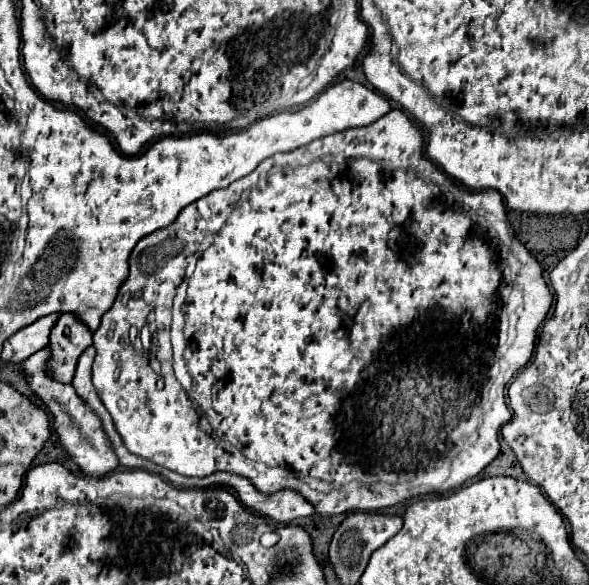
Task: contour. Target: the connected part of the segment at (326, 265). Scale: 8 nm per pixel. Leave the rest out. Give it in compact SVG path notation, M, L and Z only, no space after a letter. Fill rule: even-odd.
M392 109L392 111L388 111L388 113L386 113L386 115L384 115L384 117L380 117L380 119L378 119L378 121L374 121L374 123L370 123L370 125L366 125L366 127L356 127L356 129L346 129L346 131L340 131L340 133L334 133L334 135L328 135L328 137L322 137L322 139L316 139L316 141L312 141L312 143L310 143L310 145L304 145L304 147L298 147L298 149L294 149L294 151L288 151L288 153L276 153L276 155L274 155L274 157L270 157L270 159L266 159L266 161L262 161L262 163L260 163L260 165L258 165L258 167L256 167L256 169L255 169L255 170L254 170L254 171L252 171L252 173L250 173L250 175L246 175L246 176L245 176L245 177L244 177L244 179L240 179L240 181L236 181L236 183L232 183L232 185L228 185L228 187L226 187L226 189L220 189L220 191L214 191L214 193L212 193L212 195L206 195L206 197L204 197L204 199L198 199L198 201L196 201L196 203L190 203L190 205L188 205L188 207L184 207L184 209L182 209L182 211L180 211L180 215L178 215L178 217L176 217L176 219L174 219L174 221L172 221L172 223L170 223L170 225L168 225L168 227L162 227L162 229L160 229L160 231L156 231L156 233L152 233L152 235L146 235L146 237L144 237L144 239L142 239L142 241L140 241L140 243L138 243L138 245L136 245L136 251L132 251L132 259L130 259L130 275L128 275L128 279L126 279L126 281L124 281L124 283L122 283L122 285L120 285L120 291L118 291L118 295L120 295L120 297L116 297L116 301L114 301L114 305L112 305L112 307L110 307L110 309L108 309L108 311L106 311L106 313L104 313L104 315L102 315L102 321L100 321L100 327L98 327L98 329L96 329L96 333L94 333L94 347L96 347L96 359L94 359L94 369L92 369L92 373L94 373L94 379L92 379L92 381L94 381L94 387L96 387L96 393L98 393L98 395L100 395L100 399L102 399L102 403L104 403L104 407L106 407L106 409L108 409L108 413L110 413L110 415L112 415L112 419L114 419L114 425L116 425L116 429L118 429L118 433L120 433L120 437L122 437L122 441L124 441L124 445L126 445L126 447L128 447L128 451L132 451L132 453L134 453L134 455L140 455L140 457L144 457L144 459L148 459L148 461L154 461L154 463L158 463L158 465L162 465L162 467L168 467L168 469L172 469L172 471L176 471L176 473L182 473L182 475L194 475L194 477L206 477L206 475L210 475L210 473L214 473L214 471L230 471L230 473L238 473L238 475L244 475L244 477L248 477L248 479L250 479L250 481L252 481L252 485L256 485L256 487L258 487L258 491L264 491L264 493L272 493L272 491L278 491L278 489L294 489L294 491L298 491L298 493L300 493L300 495L302 495L302 497L306 497L306 499L308 499L308 501L310 501L310 503L312 503L312 505L314 505L314 507L316 507L316 513L320 513L320 515L340 515L340 513L348 513L348 511L354 511L354 509L358 509L358 511L370 511L370 512L374 512L374 511L380 511L380 510L383 510L383 509L385 509L385 508L388 508L388 507L390 507L390 505L396 505L396 503L401 503L401 502L406 502L406 501L408 501L408 500L409 500L409 499L411 499L411 498L414 498L414 497L420 497L420 496L423 496L423 495L426 495L426 494L430 494L430 493L448 493L448 491L452 491L452 489L458 489L458 487L462 487L462 485L464 485L464 483L466 483L466 481L468 481L468 479L472 479L472 477L476 477L476 475L478 475L478 473L480 473L480 471L482 471L482 469L484 469L484 467L486 467L486 465L490 465L490 463L492 463L492 461L494 461L494 459L496 459L496 455L498 455L498 451L500 451L500 443L498 443L498 433L500 433L500 429L502 429L502 425L506 425L506 423L508 423L508 421L510 421L510 419L512 419L512 409L510 409L510 407L508 407L508 405L506 405L506 397L505 397L505 387L506 387L506 385L507 385L507 383L508 383L508 382L509 382L509 381L510 381L510 380L511 380L511 378L512 378L512 377L513 377L513 376L514 376L514 375L515 375L515 374L516 374L516 373L517 373L517 372L518 372L518 369L520 369L520 367L524 367L524 365L526 365L526 363L528 363L528 361L530 361L530 357L532 357L532 351L534 351L534 339L536 339L536 331L538 331L538 327L540 327L540 323L542 323L542 321L544 321L544 319L546 319L546 315L548 315L548 309L550 309L550 305L552 305L552 302L553 302L553 295L550 295L550 291L548 291L548 285L546 285L546 281L544 281L544 277L542 277L542 269L540 269L540 267L538 267L538 265L536 265L536 261L534 261L534 259L532 259L532 257L530 257L530 252L529 252L529 251L528 251L528 250L527 250L527 249L526 249L526 247L524 247L524 245L522 245L522 243L520 243L520 241L518 241L518 239L516 239L516 236L515 236L515 233L514 233L514 230L513 230L513 228L512 228L512 226L511 226L511 225L510 225L510 223L508 223L508 219L507 219L507 210L506 210L506 207L505 207L505 204L504 204L504 201L502 201L502 197L500 197L500 194L499 194L499 193L498 193L498 192L497 192L497 191L466 191L466 189L460 189L460 187L458 187L458 185L456 185L456 183L454 183L454 181L452 181L452 179L450 179L450 177L448 177L448 175L444 175L444 173L442 173L442 171L438 171L438 169L436 169L436 165L434 165L434 163L432 163L432 165L430 165L430 167L414 167L414 165L418 165L418 163L416 163L416 161L418 161L418 155L422 155L422 145L424 145L424 139L422 139L422 135L420 135L420 129L418 129L418 127L416 127L416 125L414 125L414 123L412 123L412 121L410 121L410 119L408 119L408 117L406 117L406 113L404 113L404 111L400 111L400 109ZM368 159L372 159L372 161L378 161L378 163L388 163L388 165L392 165L392 167L380 167L380 165L378 165L378 163L372 163L372 161L368 161ZM218 225L222 225L222 229L220 229L220 231L218 231L218 233L216 233L216 235L214 235L214 239L212 239L212 243L210 243L210 247L206 247L206 249L204 249L204 253L202 253L202 257L200 257L200 261L198 261L198 265L196 265L196 271L194 271L194 275L192 275L192 277L190 277L190 289L188 289L188 299L186 299L186 287L188 287L188 281L186 281L186 279L184 279L184 271L186 271L186 267L188 267L188 259L190 259L190 257L192 257L192 255L194 255L194 253L196 253L196 251L198 251L198 247L200 247L200 243L202 243L202 241L204 241L204 239L206 239L206 237L208 237L208 235L212 235L212 231L214 231L214 229L216 229L216 227L218 227ZM148 313L153 313L153 315L152 315L152 317L154 317L154 331L152 331L152 332L151 332L151 330L150 330L150 328L149 328L149 324L148 324L148 323L145 323L145 325L144 325L144 321L146 321L146 319L148 319ZM148 337L150 337L150 341L154 341L154 347L156 347L156 357L158 357L158 358L157 358L157 360L158 360L158 369L159 369L159 368L161 368L161 372L162 372L162 379L164 379L164 381L162 381L162 387L158 387L158 381L156 381L156 377L158 377L158 375L156 375L156 373L157 373L157 372L156 372L156 371L154 371L154 370L153 370L153 366L150 366L150 367L151 367L151 368L152 368L152 369L150 369L150 367L146 367L146 360L148 360L148 361L149 361L149 360L150 360L150 358L149 358L149 357L150 357L150 355L146 355L146 353L144 353L144 349L142 349L142 345L143 345L143 348L144 348L144 343L146 343L146 341L148 341ZM193 395L196 395L196 399L198 399L198 403L200 403L200 408L199 408L199 409L202 409L202 411L204 411L204 413L206 413L206 416L205 416L205 415L204 415L204 414L203 414L203 413L202 413L202 411L201 411L201 410L200 410L200 412L198 412L198 411L196 411L196 409L194 409L194 405L193 405L193 403L194 403L194 404L196 404L196 405L197 405L197 406L198 406L198 407L199 407L199 405L198 405L198 403L197 403L197 401L196 401L196 400L195 400L195 398L194 398L194 397L193 397ZM201 415L203 415L203 416L205 416L205 417L206 417L206 419L208 419L208 421L210 421L210 425L212 425L212 430L211 430L211 435L208 435L208 433L206 433L206 431L202 431L202 429L200 429L200 425L198 425L198 423L200 423L200 417L201 417Z

